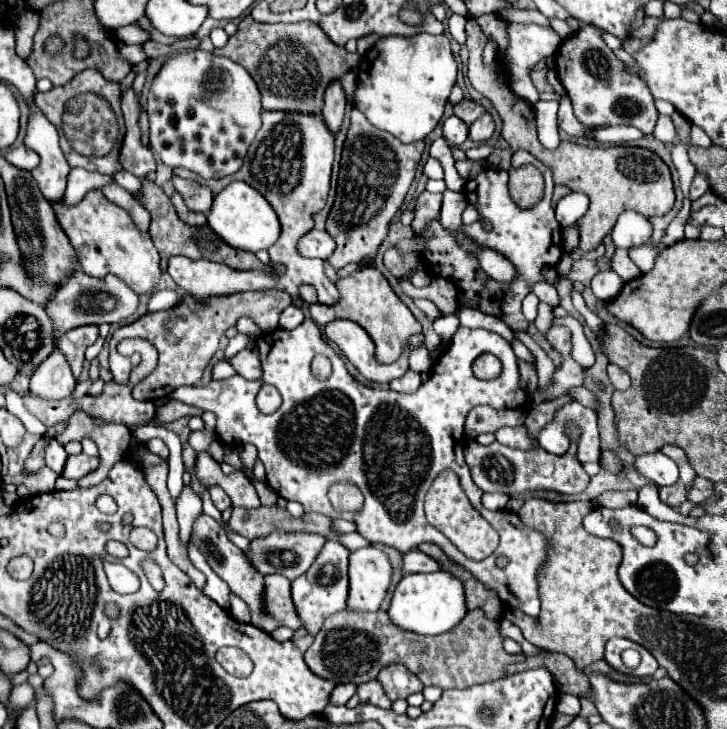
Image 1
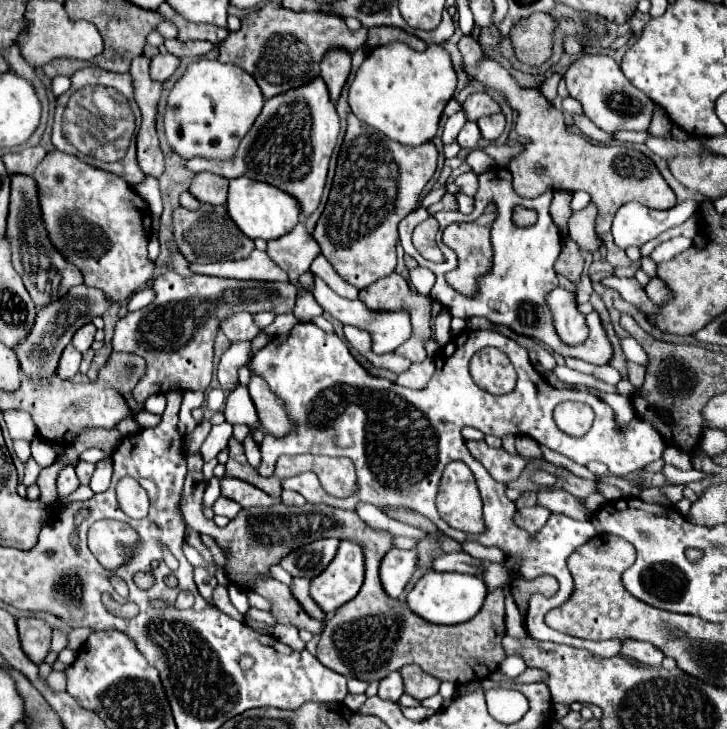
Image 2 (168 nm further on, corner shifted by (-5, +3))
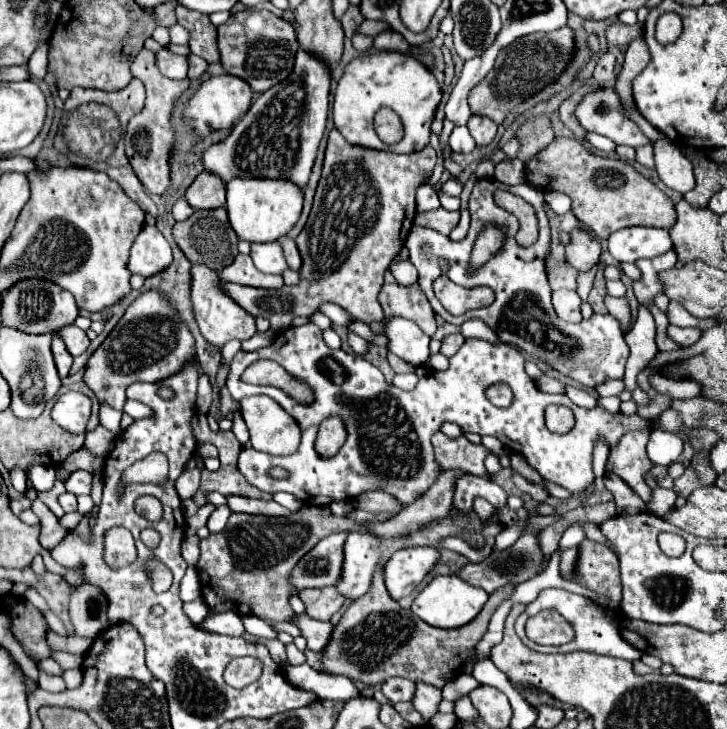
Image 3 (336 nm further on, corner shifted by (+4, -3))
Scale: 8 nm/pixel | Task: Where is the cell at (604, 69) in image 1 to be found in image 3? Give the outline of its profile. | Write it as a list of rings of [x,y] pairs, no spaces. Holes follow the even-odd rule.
[[[598,88],[588,92],[576,106],[574,114],[584,130],[602,134],[616,144],[638,148],[650,142],[638,124],[634,124],[624,114],[618,94],[612,88]]]

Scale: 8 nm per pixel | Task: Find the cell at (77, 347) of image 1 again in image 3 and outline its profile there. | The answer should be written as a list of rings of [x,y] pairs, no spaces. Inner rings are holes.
[[[74,324],[62,328],[62,330],[60,330],[60,336],[62,336],[62,340],[64,340],[64,344],[66,344],[66,348],[68,348],[68,352],[70,352],[72,356],[80,356],[80,354],[88,348],[88,344],[90,344],[86,332],[80,330],[80,328],[74,326]]]

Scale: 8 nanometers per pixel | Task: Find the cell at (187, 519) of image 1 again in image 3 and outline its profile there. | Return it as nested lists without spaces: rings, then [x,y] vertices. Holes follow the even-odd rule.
[[[232,611],[206,616],[202,620],[202,626],[208,632],[218,632],[218,634],[228,634],[228,636],[242,636],[244,626],[240,616]]]

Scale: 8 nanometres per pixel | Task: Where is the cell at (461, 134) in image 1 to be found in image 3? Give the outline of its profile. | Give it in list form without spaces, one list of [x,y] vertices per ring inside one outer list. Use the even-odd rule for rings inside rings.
[[[456,126],[450,134],[450,146],[452,146],[452,152],[462,152],[462,154],[468,154],[476,148],[476,142],[474,138],[470,136],[468,128],[466,126]]]

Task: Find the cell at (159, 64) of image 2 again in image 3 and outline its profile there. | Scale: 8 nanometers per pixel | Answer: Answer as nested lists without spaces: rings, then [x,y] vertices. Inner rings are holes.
[[[162,48],[156,52],[156,64],[158,64],[160,74],[164,74],[166,78],[172,78],[172,80],[184,80],[186,78],[188,62],[184,56],[172,54],[172,52]]]

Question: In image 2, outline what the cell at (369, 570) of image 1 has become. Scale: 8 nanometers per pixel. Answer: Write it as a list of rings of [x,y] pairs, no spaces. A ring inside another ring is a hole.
[[[393,548],[381,562],[381,582],[391,598],[399,598],[417,566],[417,550]]]

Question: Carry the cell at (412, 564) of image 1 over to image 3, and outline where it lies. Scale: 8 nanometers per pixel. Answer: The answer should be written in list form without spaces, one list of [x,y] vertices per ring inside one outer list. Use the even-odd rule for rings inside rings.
[[[524,534],[508,550],[494,552],[480,564],[462,566],[456,576],[464,582],[484,588],[488,594],[506,582],[526,582],[538,574],[538,540],[536,534]]]

